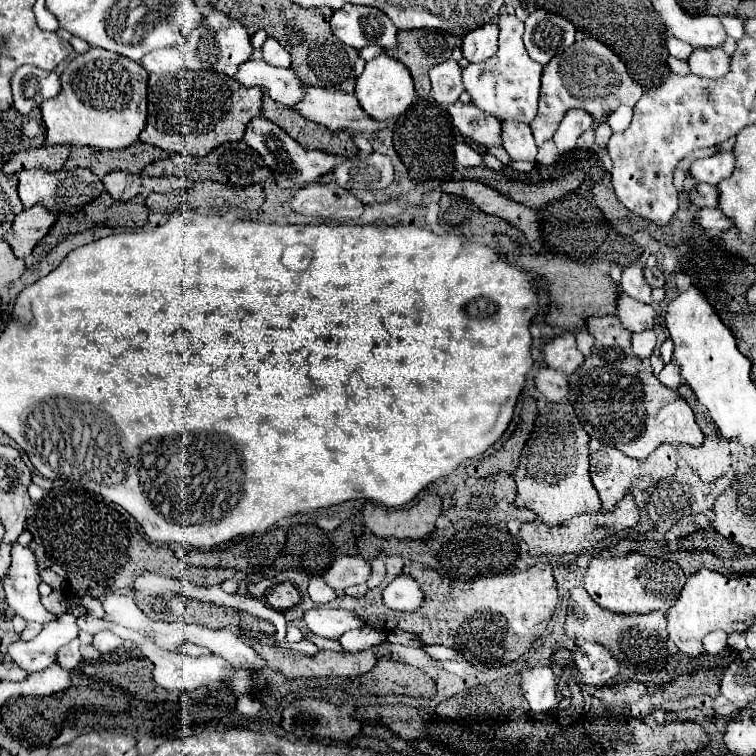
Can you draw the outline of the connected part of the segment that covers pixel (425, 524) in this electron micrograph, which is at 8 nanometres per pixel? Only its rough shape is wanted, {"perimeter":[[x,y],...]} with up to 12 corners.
{"perimeter":[[441,499],[409,509],[367,503],[363,521],[377,537],[423,539],[435,529]]}

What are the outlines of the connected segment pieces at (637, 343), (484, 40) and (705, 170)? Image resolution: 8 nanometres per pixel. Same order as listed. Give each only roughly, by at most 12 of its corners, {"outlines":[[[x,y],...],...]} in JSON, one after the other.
{"outlines":[[[653,329],[635,333],[633,353],[641,359],[653,355],[657,345]],[[497,23],[467,33],[465,59],[479,63],[497,53]],[[731,151],[693,161],[697,183],[717,185],[733,173]]]}

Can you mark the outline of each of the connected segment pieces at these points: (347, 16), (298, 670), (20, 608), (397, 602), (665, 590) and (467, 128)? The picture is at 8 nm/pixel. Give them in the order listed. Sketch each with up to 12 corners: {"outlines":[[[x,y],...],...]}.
{"outlines":[[[343,5],[331,31],[357,51],[397,45],[395,25],[375,7]],[[253,645],[285,677],[361,675],[373,669],[373,651],[303,655]],[[13,543],[2,581],[9,609],[27,621],[53,621],[41,605],[31,549]],[[399,573],[383,589],[383,603],[415,611],[425,603],[421,585]],[[643,553],[589,561],[583,587],[613,613],[667,611],[687,575]],[[471,103],[447,107],[463,137],[501,147],[501,123]]]}

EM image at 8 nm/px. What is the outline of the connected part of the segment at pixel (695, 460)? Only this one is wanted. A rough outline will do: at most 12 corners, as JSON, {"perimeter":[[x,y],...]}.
{"perimeter":[[703,433],[701,447],[681,453],[701,481],[717,481],[729,469],[731,443],[721,433]]}

